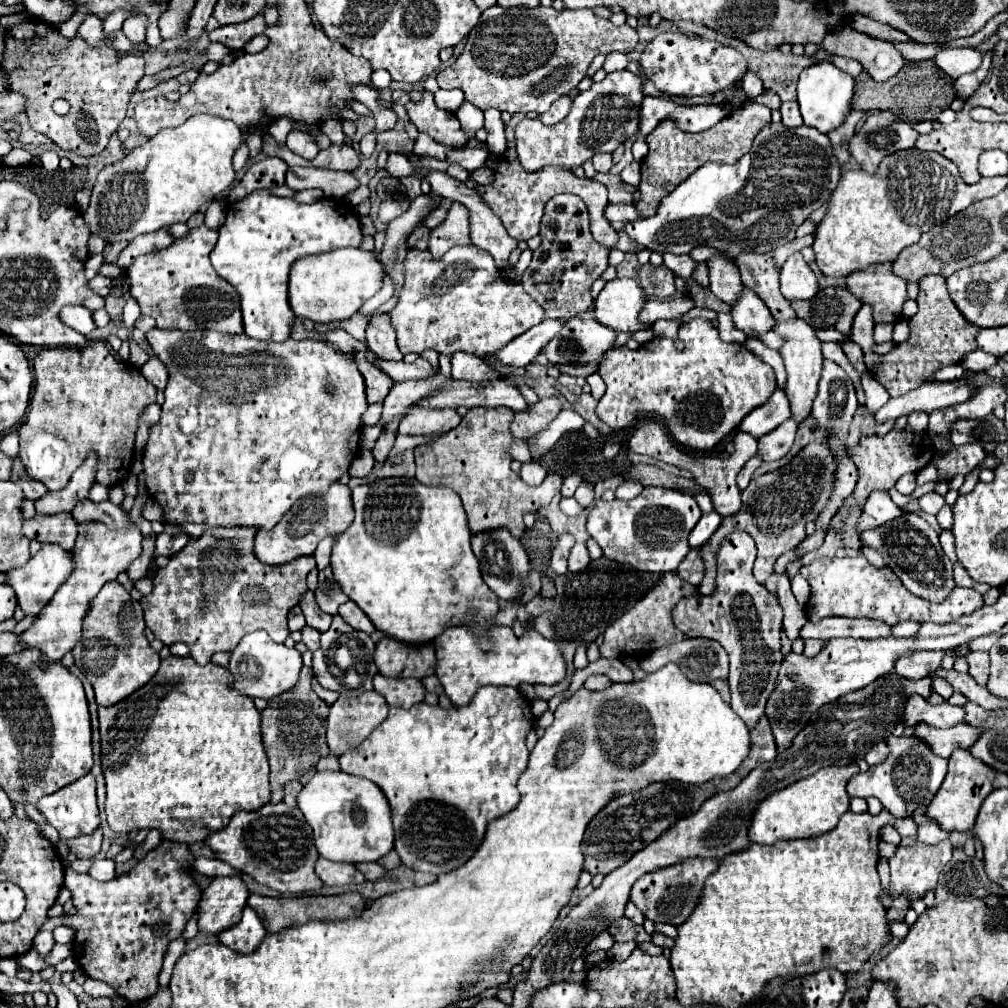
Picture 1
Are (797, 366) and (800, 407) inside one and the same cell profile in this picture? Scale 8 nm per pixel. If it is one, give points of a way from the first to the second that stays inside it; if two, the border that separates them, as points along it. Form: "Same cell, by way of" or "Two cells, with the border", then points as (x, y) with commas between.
Same cell, by way of (797, 388)

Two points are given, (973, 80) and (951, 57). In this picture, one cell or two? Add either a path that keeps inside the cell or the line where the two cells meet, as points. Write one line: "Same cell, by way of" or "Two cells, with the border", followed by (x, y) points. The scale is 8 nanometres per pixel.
Two cells, with the border (956, 79), (960, 78), (961, 76), (970, 74), (975, 70), (978, 70), (981, 67), (981, 64), (984, 62), (984, 59), (987, 54)

